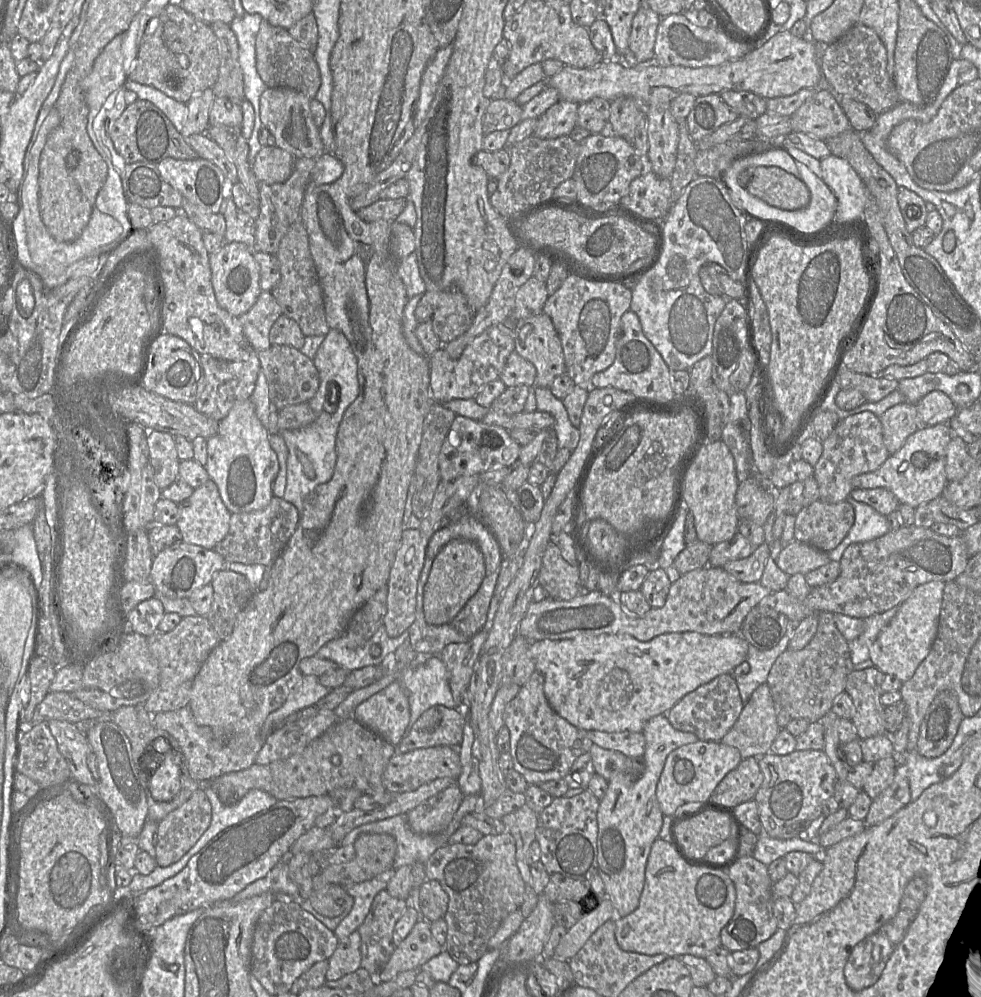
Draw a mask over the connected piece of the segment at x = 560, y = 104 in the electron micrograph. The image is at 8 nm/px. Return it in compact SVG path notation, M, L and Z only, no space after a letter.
M560 99L537 119L533 135L540 139L568 136L576 127L579 104Z

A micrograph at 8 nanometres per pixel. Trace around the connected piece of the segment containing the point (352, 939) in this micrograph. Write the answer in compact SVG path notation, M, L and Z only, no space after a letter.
M358 930L344 940L339 940L337 948L328 959L327 981L335 981L355 972L361 966L361 939Z

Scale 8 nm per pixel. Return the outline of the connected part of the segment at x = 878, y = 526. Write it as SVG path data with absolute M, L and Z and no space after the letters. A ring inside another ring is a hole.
M850 496L845 501L853 506L855 520L842 542L836 548L827 552L830 560L838 562L849 545L874 540L891 530L887 517L877 512L870 505L856 501Z

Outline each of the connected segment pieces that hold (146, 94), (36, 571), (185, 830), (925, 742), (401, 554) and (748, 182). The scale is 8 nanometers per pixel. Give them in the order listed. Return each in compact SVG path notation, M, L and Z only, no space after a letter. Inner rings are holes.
M127 79L124 83L127 90L133 91L140 100L147 100L159 108L181 133L187 117L187 105L168 97L161 91L144 84Z
M25 524L14 529L15 547L11 559L23 564L32 574L35 584L40 586L42 568L38 556L32 524Z
M202 789L195 790L181 806L157 823L156 864L167 867L177 862L198 841L211 822L211 805Z
M952 690L938 693L922 720L917 752L926 758L941 756L952 744L964 717Z
M408 528L403 530L400 546L395 554L386 584L388 589L386 603L387 611L383 619L383 626L389 637L398 637L405 630L409 629L415 620L418 580L424 565L427 544L419 528Z
M775 147L762 153L743 156L736 159L730 167L735 169L739 183L750 194L770 206L793 211L806 207L810 202L810 191L800 178L796 160L784 147Z

